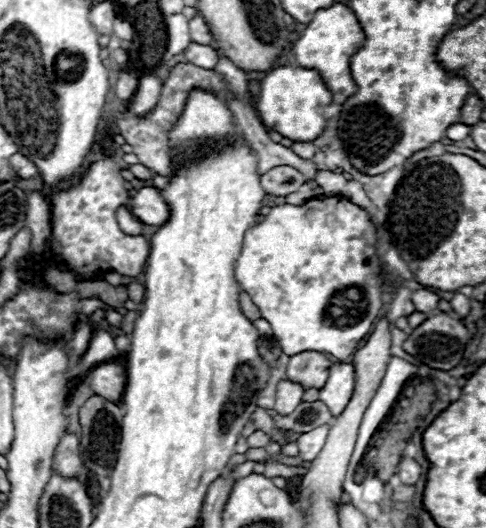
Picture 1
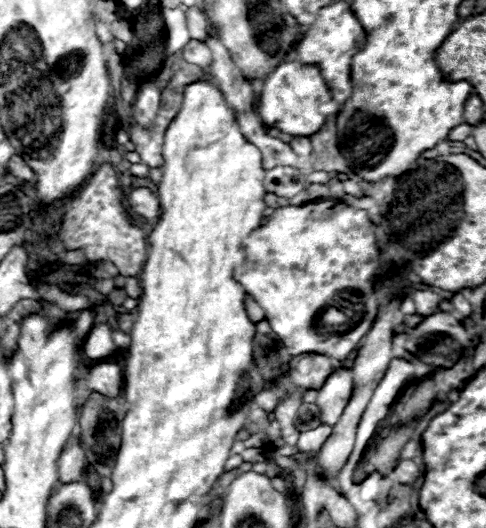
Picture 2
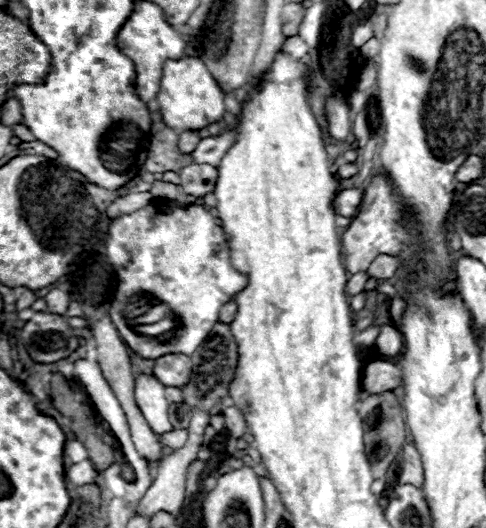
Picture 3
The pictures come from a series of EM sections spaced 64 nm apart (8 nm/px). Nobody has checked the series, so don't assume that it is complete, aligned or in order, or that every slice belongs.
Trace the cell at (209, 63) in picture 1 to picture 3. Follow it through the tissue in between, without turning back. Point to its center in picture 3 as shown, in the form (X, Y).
(295, 48)

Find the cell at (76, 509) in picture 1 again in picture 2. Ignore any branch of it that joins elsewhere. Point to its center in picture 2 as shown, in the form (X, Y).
(70, 511)

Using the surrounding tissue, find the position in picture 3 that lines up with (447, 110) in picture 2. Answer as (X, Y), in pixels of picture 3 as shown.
(38, 110)

